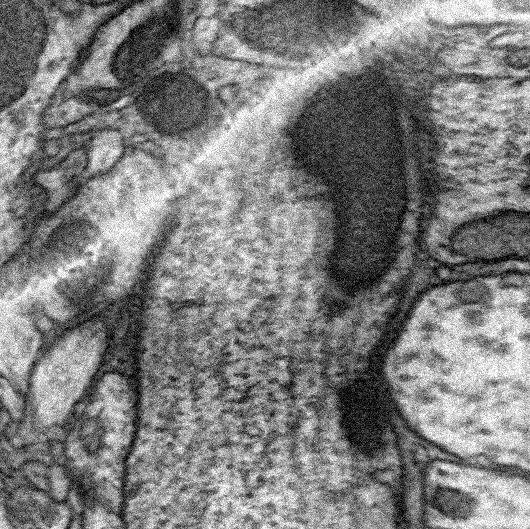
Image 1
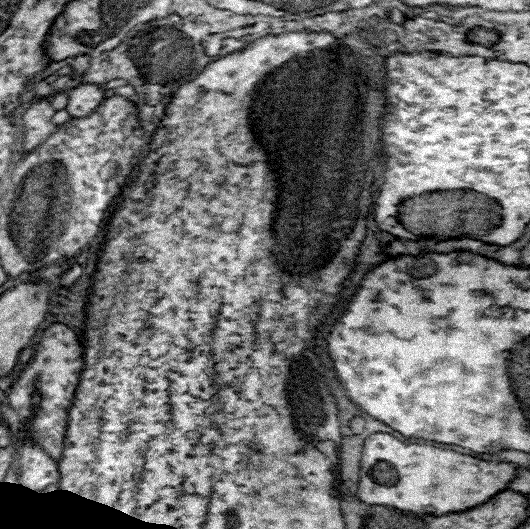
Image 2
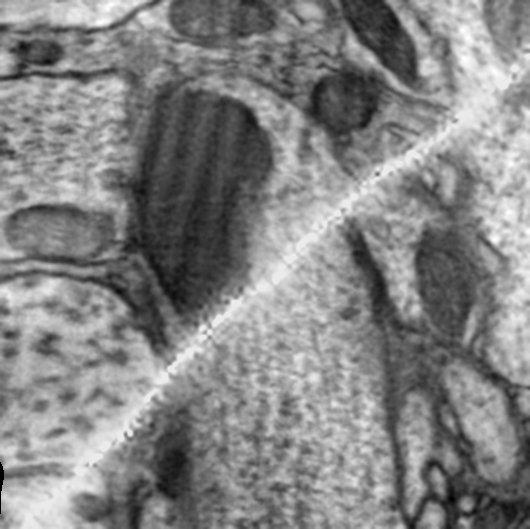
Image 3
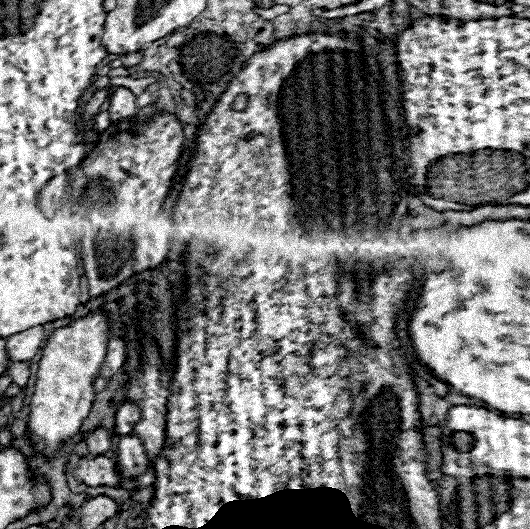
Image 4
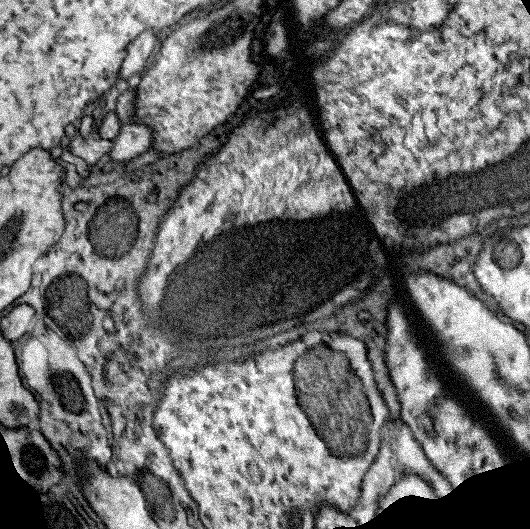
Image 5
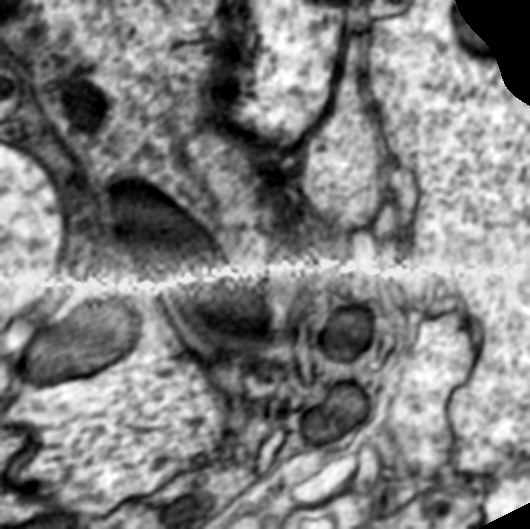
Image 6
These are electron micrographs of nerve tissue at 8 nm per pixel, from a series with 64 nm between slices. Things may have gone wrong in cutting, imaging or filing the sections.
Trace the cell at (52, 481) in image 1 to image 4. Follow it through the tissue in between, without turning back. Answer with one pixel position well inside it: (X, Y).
(99, 443)

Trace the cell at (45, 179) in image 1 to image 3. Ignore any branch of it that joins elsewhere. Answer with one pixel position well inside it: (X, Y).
(448, 177)

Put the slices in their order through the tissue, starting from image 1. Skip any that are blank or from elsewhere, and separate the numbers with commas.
1, 2, 3, 4, 5, 6

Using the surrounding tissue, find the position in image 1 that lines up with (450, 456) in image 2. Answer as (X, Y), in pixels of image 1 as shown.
(511, 478)

